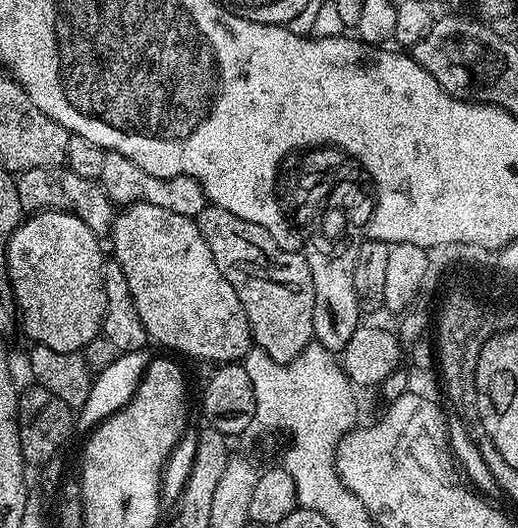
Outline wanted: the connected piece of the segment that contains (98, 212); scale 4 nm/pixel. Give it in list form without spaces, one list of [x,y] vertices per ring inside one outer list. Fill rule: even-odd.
[[[34,167],[16,177],[16,186],[20,208],[29,214],[43,213],[45,209],[61,209],[82,219],[82,223],[86,223],[86,227],[90,227],[90,231],[94,231],[101,239],[107,238],[112,232],[114,206],[99,180],[82,179],[82,175],[67,167]]]

